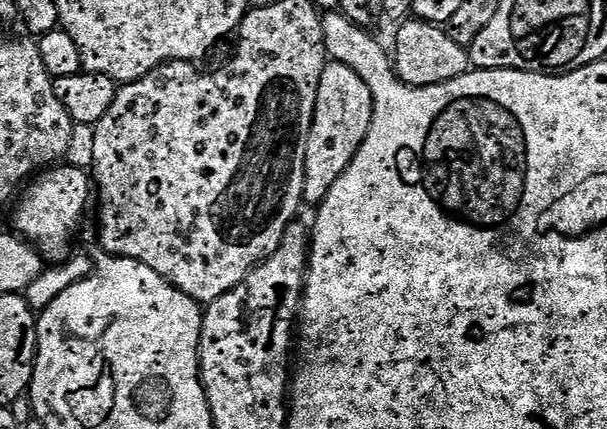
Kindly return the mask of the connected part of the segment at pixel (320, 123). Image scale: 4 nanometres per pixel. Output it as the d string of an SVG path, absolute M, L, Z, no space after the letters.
M330 60L319 79L319 95L315 103L313 126L307 139L305 156L306 206L320 206L335 183L347 171L355 159L361 144L367 139L367 131L373 122L373 93L367 83L350 65Z

